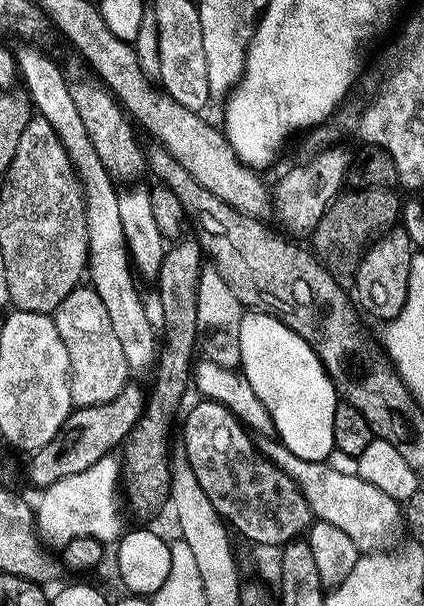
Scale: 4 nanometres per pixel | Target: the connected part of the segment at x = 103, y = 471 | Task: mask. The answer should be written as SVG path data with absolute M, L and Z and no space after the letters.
M111 455L102 459L96 466L90 467L82 474L72 475L70 478L62 479L61 482L54 483L53 486L45 488L42 495L44 498L40 501L40 509L38 505L35 510L36 528L41 542L53 550L63 551L76 539L90 539L91 537L103 543L110 543L110 541L116 543L123 538L126 532L124 517L120 514L120 505L122 509L122 465L115 456Z

